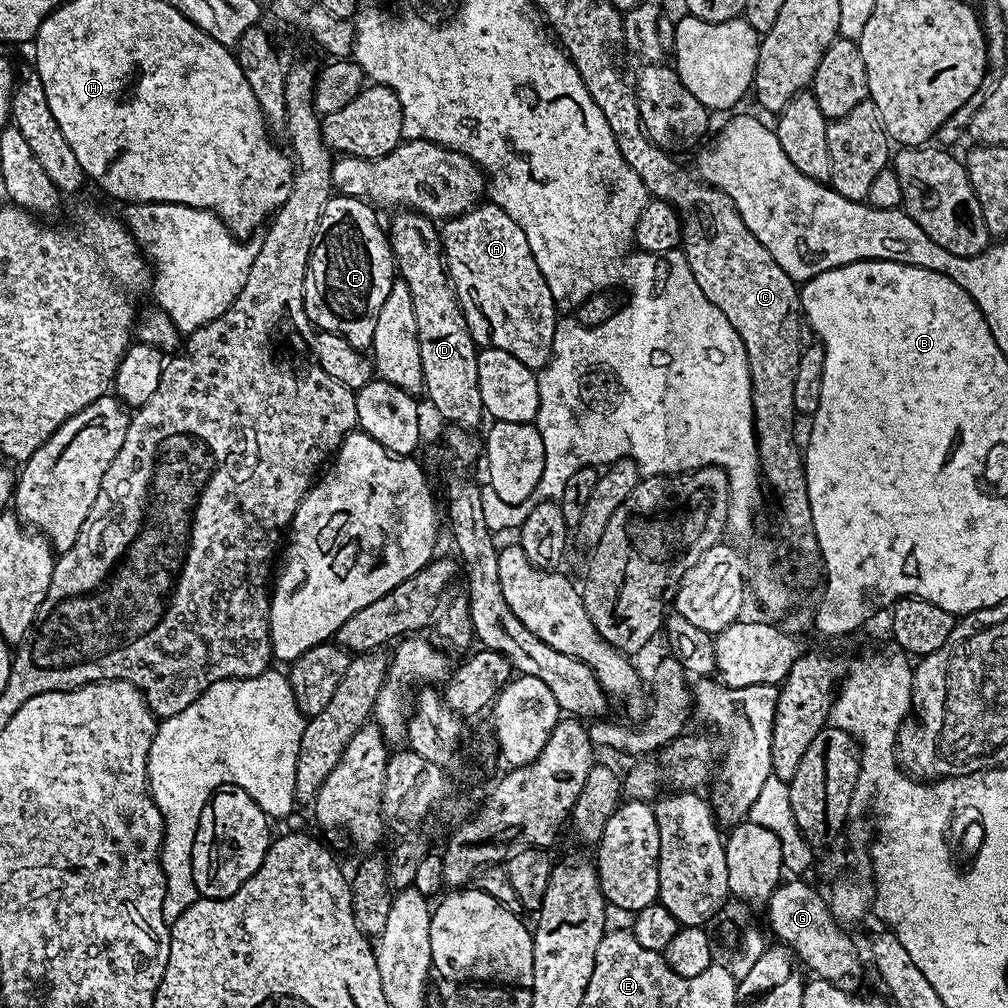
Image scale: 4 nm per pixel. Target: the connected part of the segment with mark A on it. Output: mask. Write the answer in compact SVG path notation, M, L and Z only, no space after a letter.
M481 202L470 211L443 221L442 247L452 289L456 291L460 309L477 345L506 350L506 354L514 354L518 362L530 369L543 368L552 356L558 305L556 297L550 294L550 286L546 286L546 278L542 278L542 270L538 270L538 262L534 262L534 254L530 250L530 242L526 242L526 234L522 234L522 226L518 226L518 222L514 222L514 218L510 218L510 214L497 204Z

